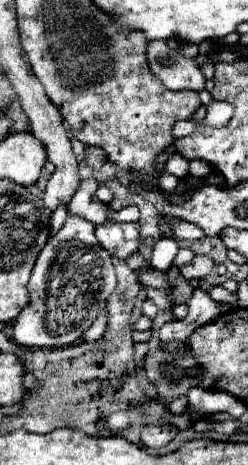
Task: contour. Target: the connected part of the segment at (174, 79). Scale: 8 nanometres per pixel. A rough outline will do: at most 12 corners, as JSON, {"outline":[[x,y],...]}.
{"outline":[[163,40],[147,46],[151,72],[169,90],[205,88],[195,58],[163,56]]}

